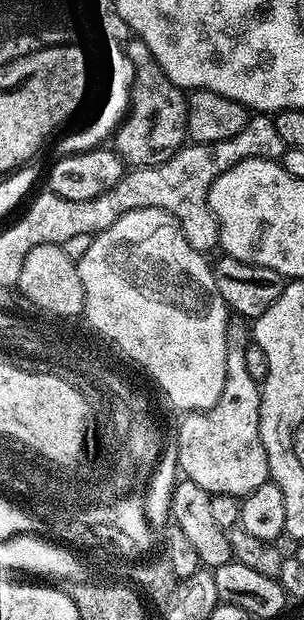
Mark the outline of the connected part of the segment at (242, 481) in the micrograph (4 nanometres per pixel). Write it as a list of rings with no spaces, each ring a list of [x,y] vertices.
[[[235,320],[227,327],[227,363],[225,364],[225,388],[217,404],[208,410],[192,410],[182,415],[179,426],[179,466],[183,469],[182,477],[213,494],[224,494],[242,500],[253,488],[269,481],[267,457],[259,435],[259,392],[260,383],[249,376],[249,367],[245,356],[249,345],[249,326],[246,321]]]

